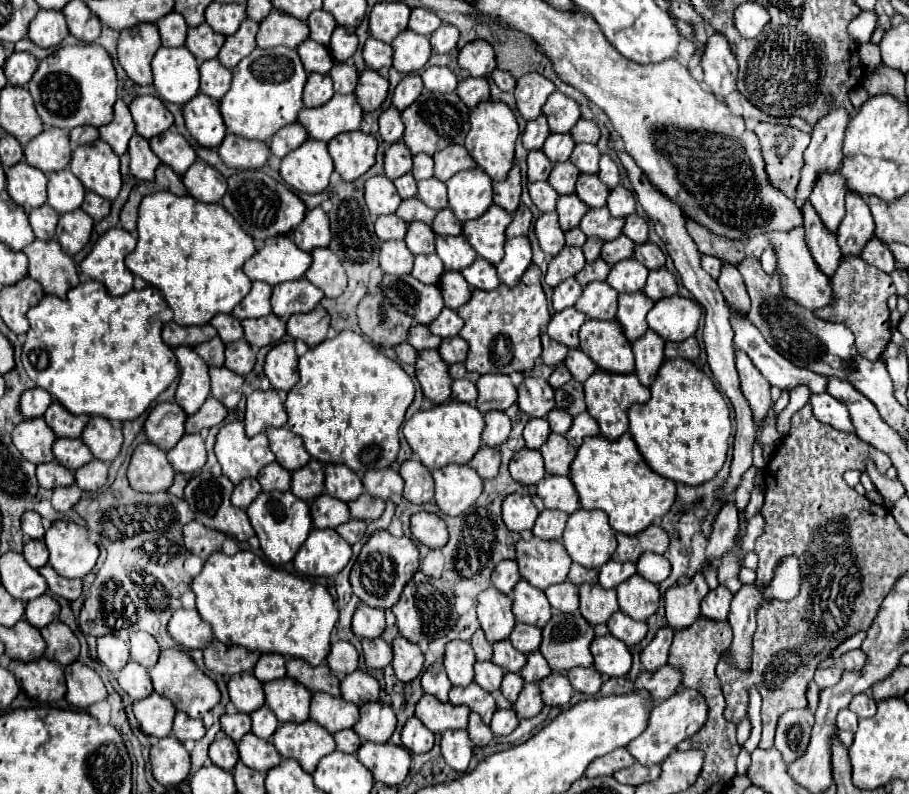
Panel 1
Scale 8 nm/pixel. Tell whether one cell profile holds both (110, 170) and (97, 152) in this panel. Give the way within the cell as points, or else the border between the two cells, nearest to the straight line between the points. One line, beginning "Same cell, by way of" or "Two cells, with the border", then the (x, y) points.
Same cell, by way of (109, 165)

